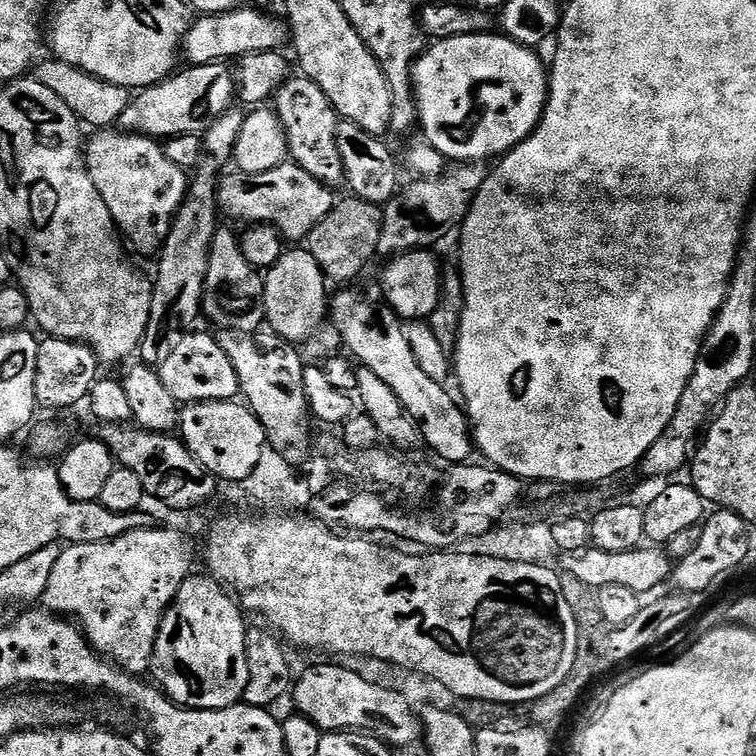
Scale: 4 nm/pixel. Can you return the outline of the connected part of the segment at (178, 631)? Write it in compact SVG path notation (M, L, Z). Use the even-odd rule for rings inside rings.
M193 574L184 580L178 590L178 594L172 599L172 605L166 610L166 614L162 618L162 626L158 630L158 638L154 642L150 676L158 685L160 691L168 695L169 700L173 704L181 704L183 708L229 708L231 704L241 703L244 691L246 690L246 682L250 678L250 670L246 666L246 638L248 637L248 628L246 627L246 623L244 624L246 616L239 603L229 595L225 585L221 581L212 579L211 575L203 575Z

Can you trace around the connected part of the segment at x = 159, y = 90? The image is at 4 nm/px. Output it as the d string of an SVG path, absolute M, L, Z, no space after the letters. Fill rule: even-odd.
M224 62L215 64L193 64L187 70L179 71L161 84L143 89L140 96L130 102L122 114L119 127L125 133L153 138L171 138L203 134L210 126L227 112L233 111L232 99L238 96L238 80L228 73L229 65Z

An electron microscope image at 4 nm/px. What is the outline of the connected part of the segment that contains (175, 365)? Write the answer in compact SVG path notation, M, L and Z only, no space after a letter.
M191 332L181 335L174 346L174 354L170 354L170 358L158 366L166 390L170 390L170 394L174 394L174 398L184 406L236 400L240 396L238 374L230 358L226 358L226 350L222 350L219 339L215 335L207 336L204 332Z

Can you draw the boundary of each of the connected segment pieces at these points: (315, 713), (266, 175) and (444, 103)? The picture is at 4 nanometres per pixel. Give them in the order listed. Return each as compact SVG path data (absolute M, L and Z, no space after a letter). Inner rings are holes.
M320 664L295 677L290 689L295 711L310 718L324 732L366 732L399 750L421 739L422 720L414 705L392 689L371 684L359 671Z
M291 162L282 163L274 170L266 170L262 174L235 175L225 175L219 181L219 211L223 215L225 212L232 220L241 220L241 225L244 226L271 224L288 242L307 241L314 226L318 226L318 222L322 222L322 218L330 214L334 203L333 189L318 182L318 178Z
M486 31L437 39L433 43L436 45L427 47L413 65L412 80L418 84L416 104L422 108L425 139L448 162L495 161L507 156L540 125L544 107L548 105L550 72L540 61L539 51L514 42L506 35L492 35L491 31Z

